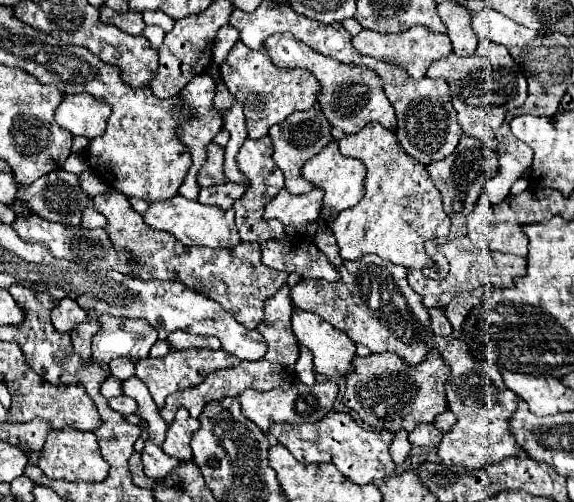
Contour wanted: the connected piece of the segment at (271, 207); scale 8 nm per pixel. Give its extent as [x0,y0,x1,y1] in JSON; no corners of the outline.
[264,189,322,237]

